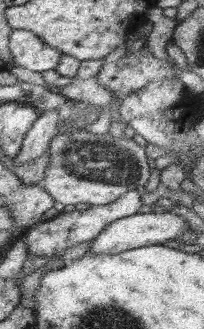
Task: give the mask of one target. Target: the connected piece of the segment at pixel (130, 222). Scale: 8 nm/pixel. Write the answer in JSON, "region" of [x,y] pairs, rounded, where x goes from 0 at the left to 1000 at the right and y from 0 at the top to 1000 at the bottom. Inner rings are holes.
{"region":[[[809,641],[794,650],[667,647],[647,657],[569,666],[529,678],[490,711],[446,736],[422,772],[578,772],[613,760],[686,754],[716,745],[784,745],[804,729],[833,729],[922,696],[917,675],[868,650]]]}

